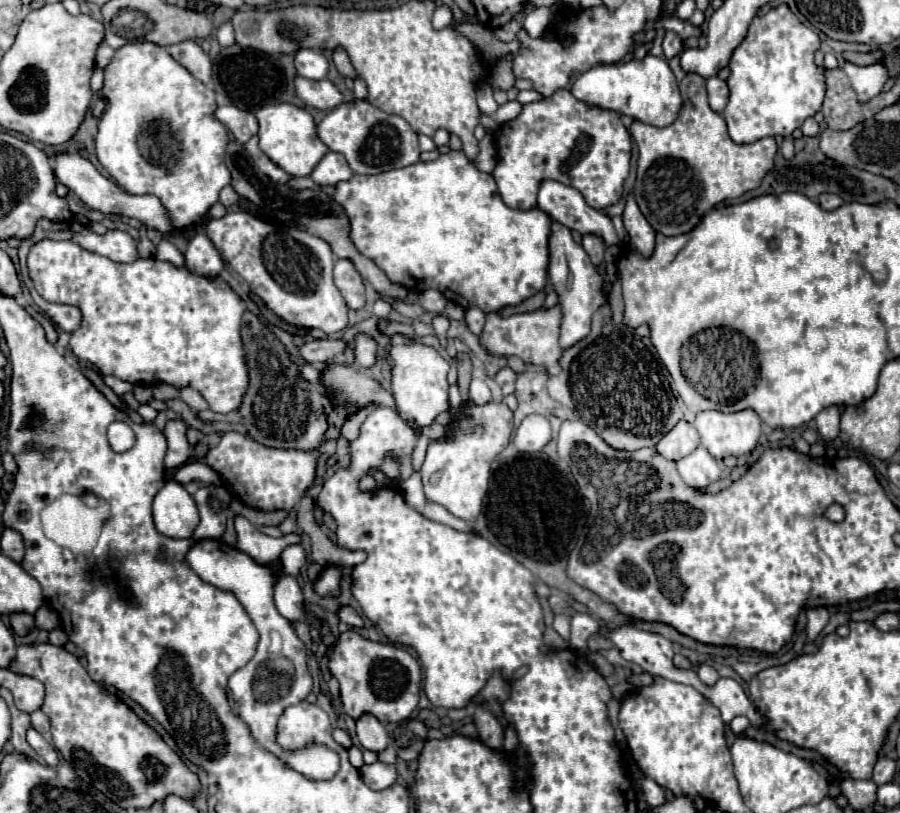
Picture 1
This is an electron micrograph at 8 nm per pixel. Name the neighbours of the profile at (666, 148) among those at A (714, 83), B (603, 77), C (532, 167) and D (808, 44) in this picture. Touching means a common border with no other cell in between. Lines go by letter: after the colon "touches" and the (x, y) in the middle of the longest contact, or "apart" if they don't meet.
A: touches (708, 101)
B: touches (656, 125)
C: touches (630, 135)
D: touches (742, 143)

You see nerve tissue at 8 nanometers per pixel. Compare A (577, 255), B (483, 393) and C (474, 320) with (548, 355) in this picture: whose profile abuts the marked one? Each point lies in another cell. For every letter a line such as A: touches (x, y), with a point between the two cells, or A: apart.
A: touches (559, 327)
B: apart
C: touches (484, 324)

